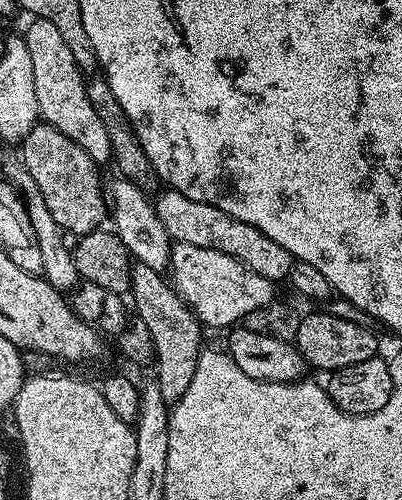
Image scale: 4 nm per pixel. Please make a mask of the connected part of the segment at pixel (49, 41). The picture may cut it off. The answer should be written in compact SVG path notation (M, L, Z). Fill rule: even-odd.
M39 18L27 22L28 29L23 29L22 35L26 50L30 50L30 66L34 70L34 90L38 97L40 120L54 126L54 130L62 130L70 142L78 142L78 146L90 154L97 166L104 166L104 163L112 160L110 134L106 134L106 126L102 118L98 118L98 110L90 106L85 73L81 72L78 62L74 62L70 46L66 46L66 41L56 27Z

